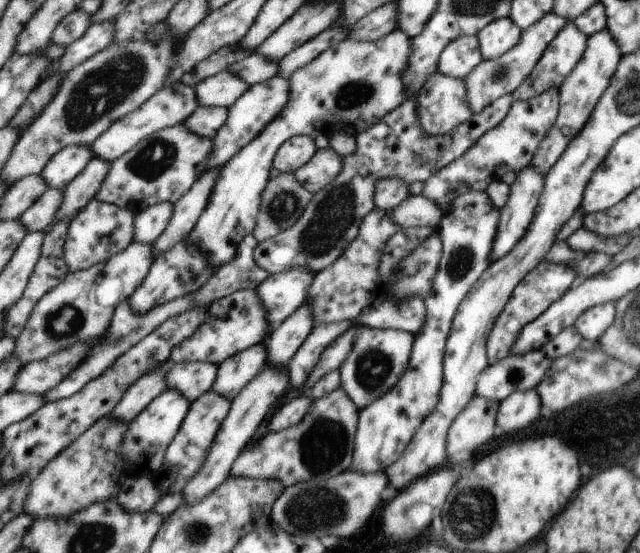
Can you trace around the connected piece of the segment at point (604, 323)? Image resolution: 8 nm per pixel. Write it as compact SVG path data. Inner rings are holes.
M606 302L601 306L589 307L577 316L573 326L583 339L598 340L603 330L613 322L613 302Z

